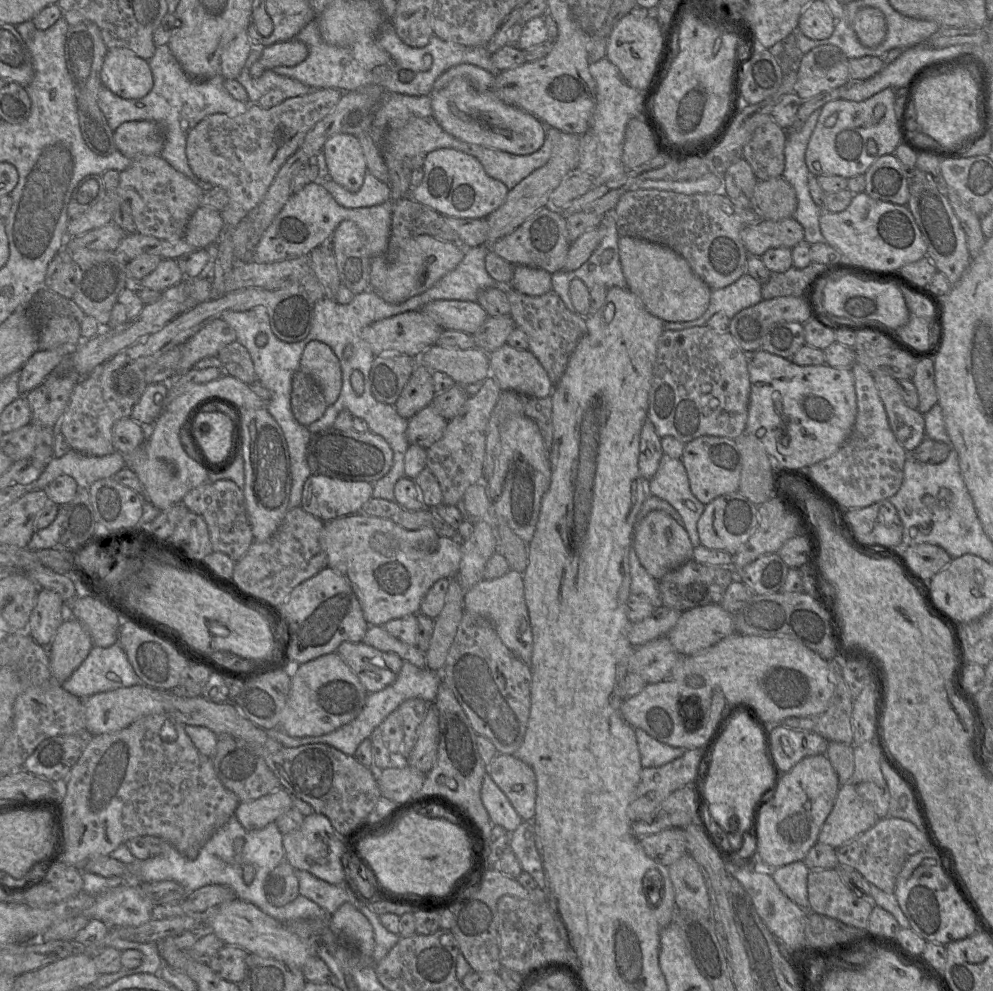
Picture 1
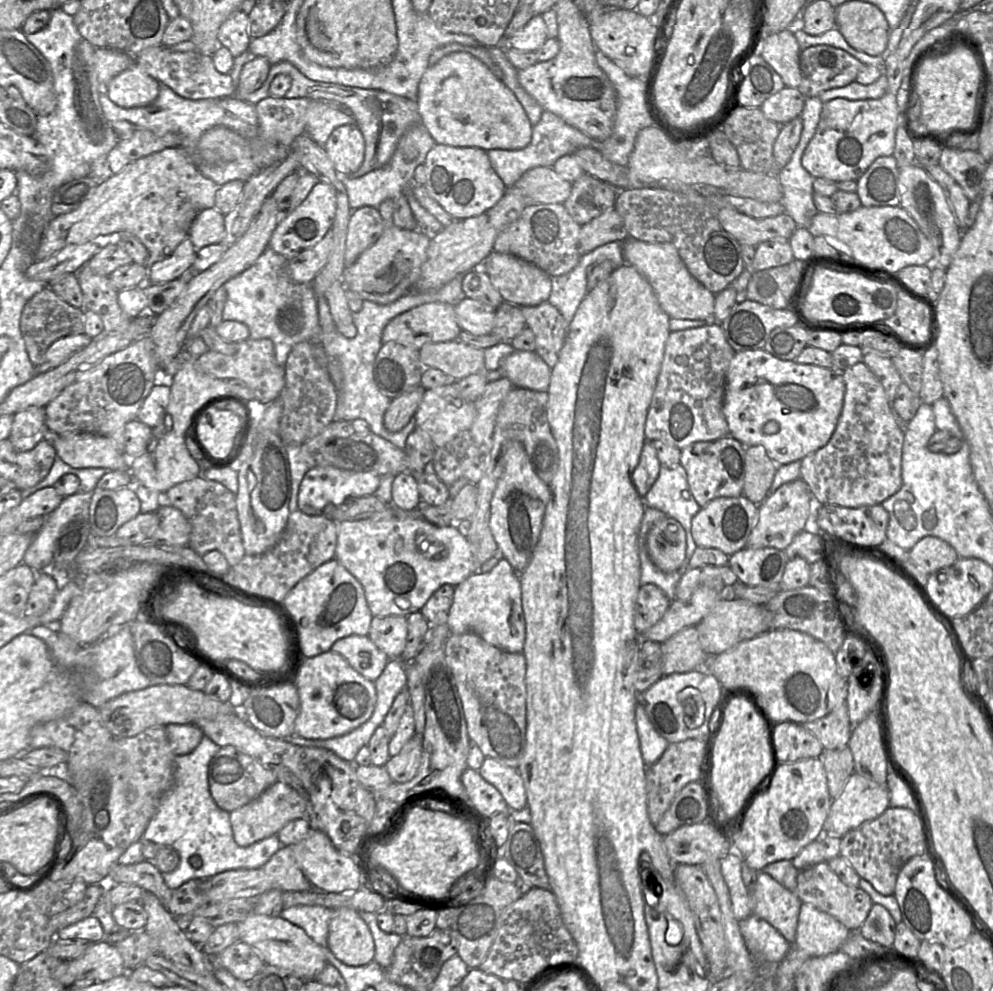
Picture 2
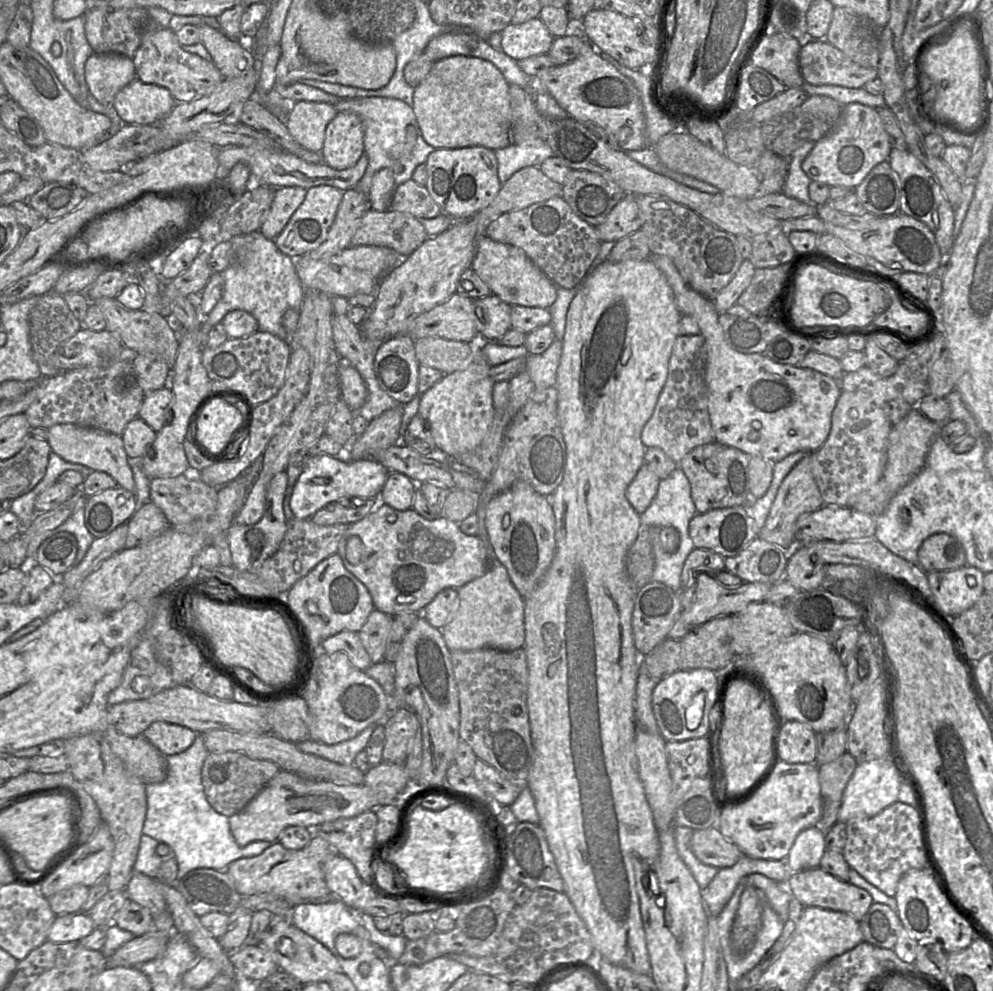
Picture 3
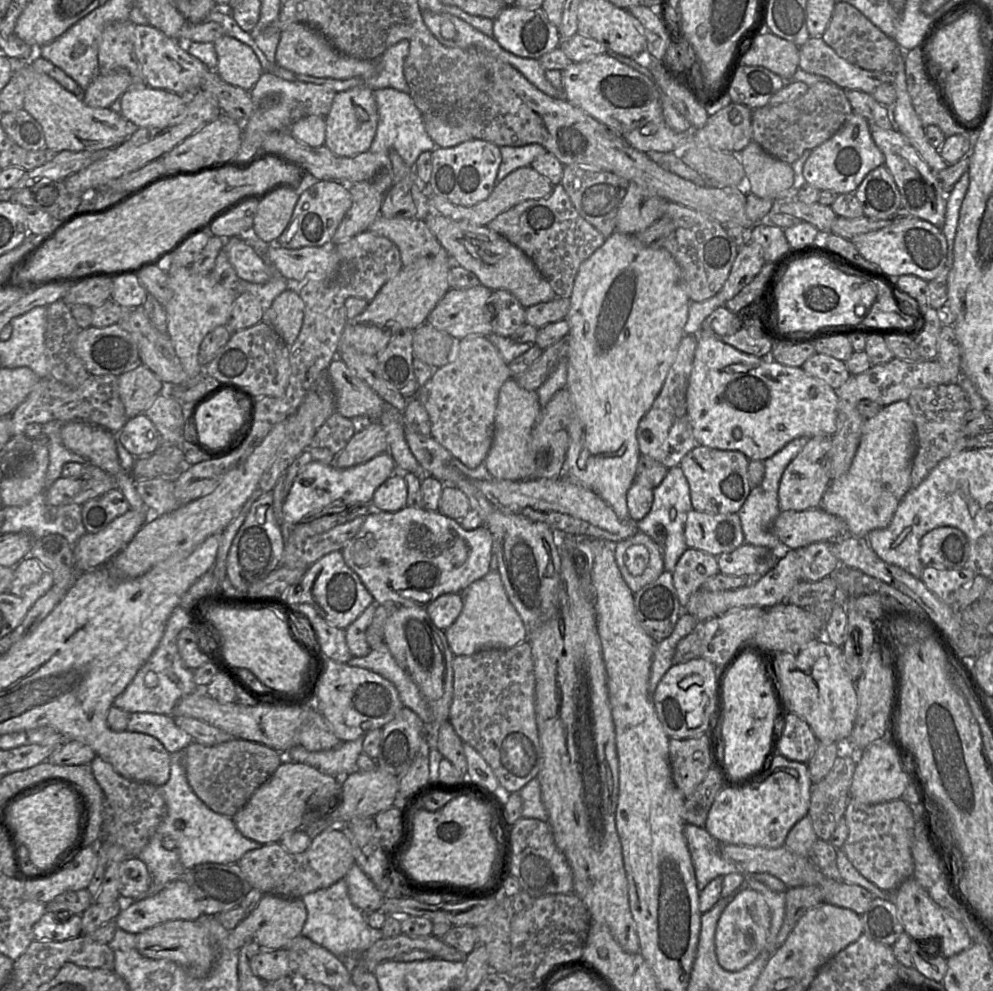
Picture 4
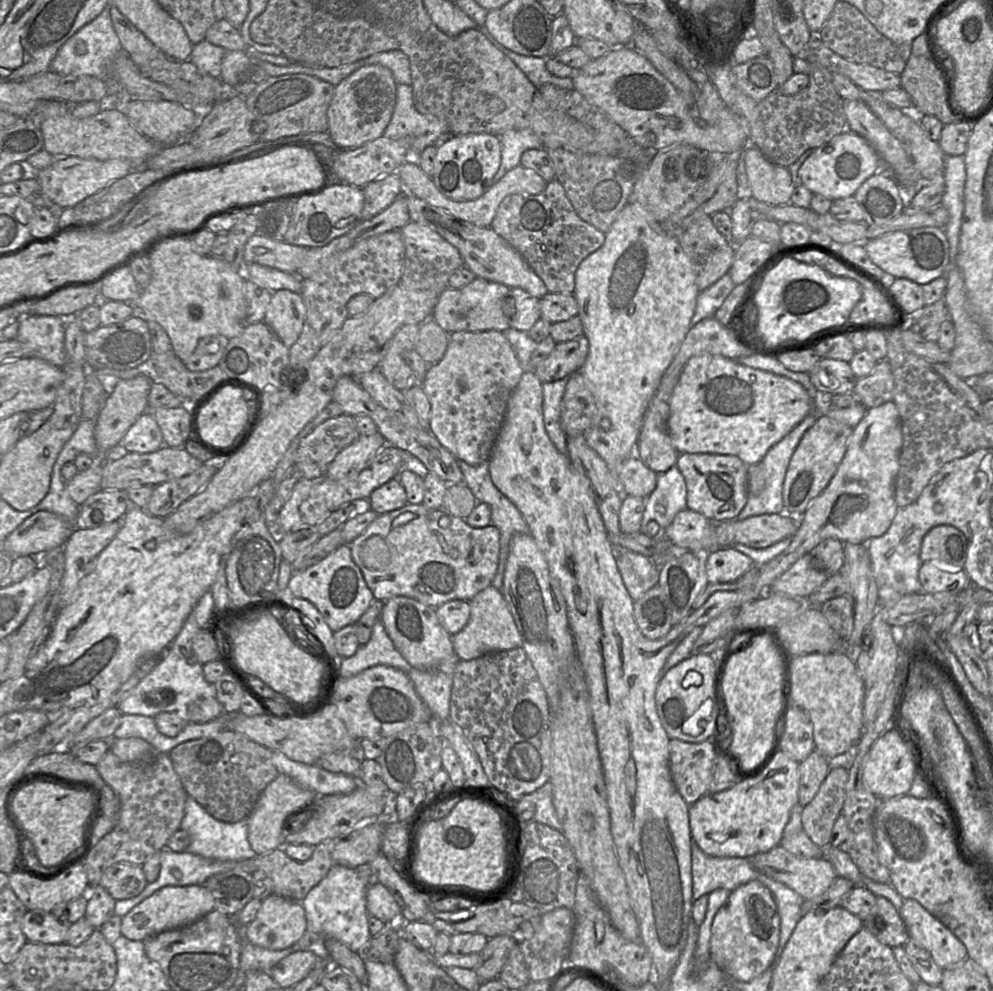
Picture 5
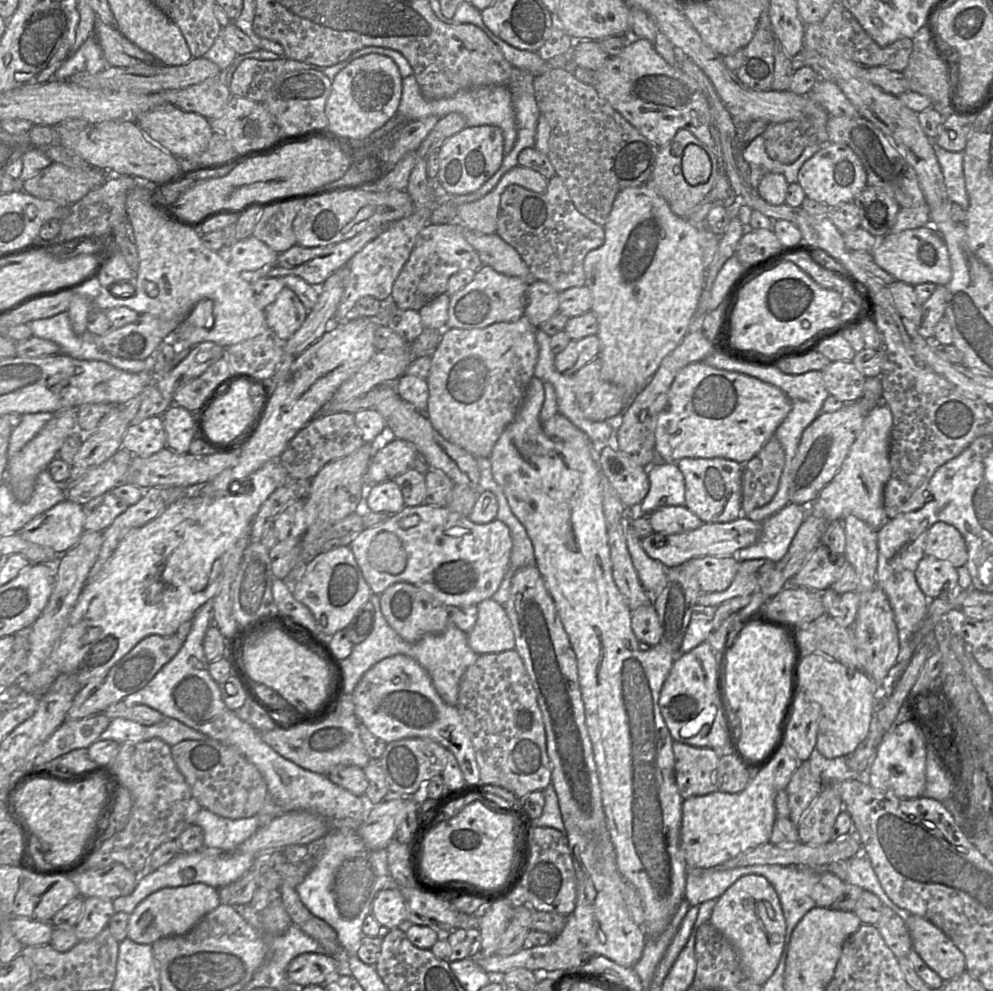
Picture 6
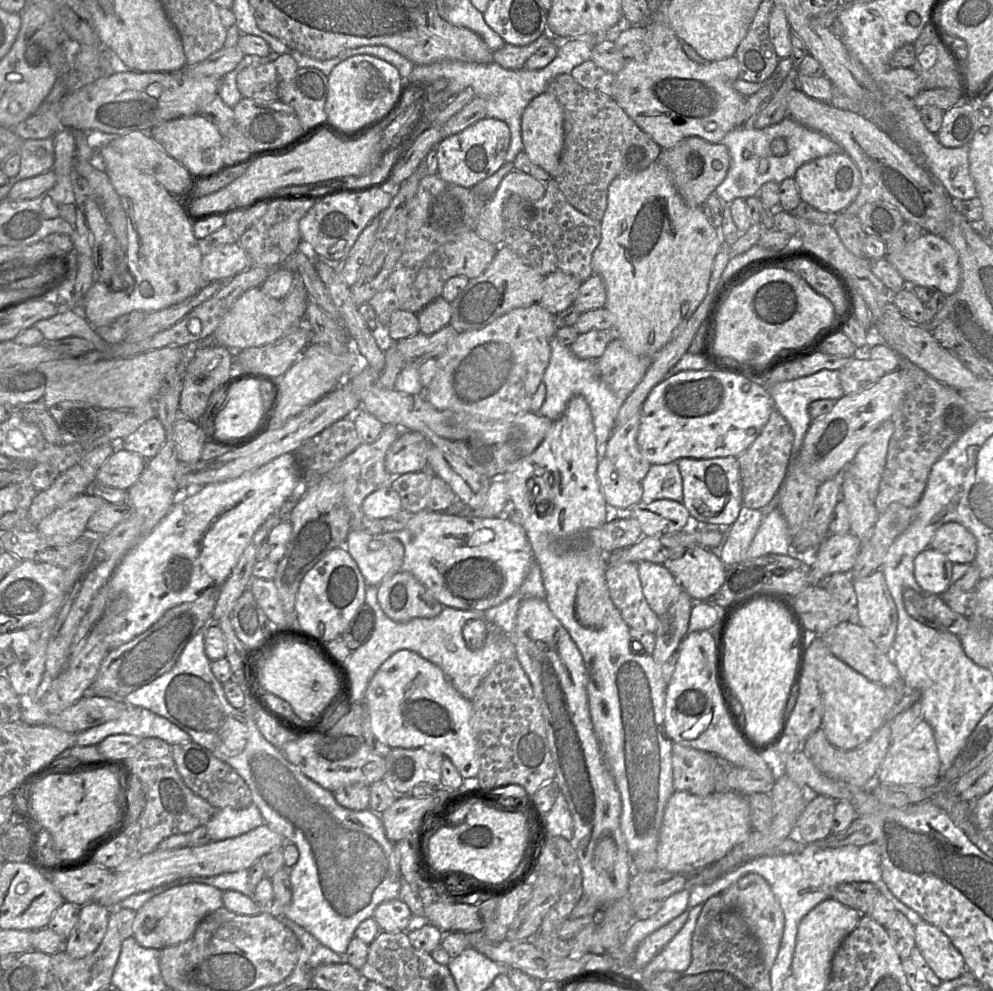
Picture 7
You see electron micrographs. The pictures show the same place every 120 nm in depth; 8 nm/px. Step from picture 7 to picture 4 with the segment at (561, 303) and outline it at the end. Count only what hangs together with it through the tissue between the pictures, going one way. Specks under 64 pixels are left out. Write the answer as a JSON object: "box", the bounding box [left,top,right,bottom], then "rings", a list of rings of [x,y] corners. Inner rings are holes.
{"box":[487,290,526,337],"rings":[[[507,290],[493,291],[487,306],[492,315],[491,334],[510,337],[525,324],[526,308]]]}

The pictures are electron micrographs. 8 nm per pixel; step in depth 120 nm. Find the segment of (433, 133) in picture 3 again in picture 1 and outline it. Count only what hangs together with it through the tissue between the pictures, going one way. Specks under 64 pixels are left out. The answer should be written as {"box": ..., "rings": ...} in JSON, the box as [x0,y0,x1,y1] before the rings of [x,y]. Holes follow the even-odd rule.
{"box":[430,77,547,155],"rings":[[[462,77],[452,79],[440,90],[430,94],[433,115],[444,131],[455,138],[476,145],[490,147],[515,155],[529,155],[543,145],[547,136],[547,127],[534,115],[499,99],[491,90],[478,91]]]}

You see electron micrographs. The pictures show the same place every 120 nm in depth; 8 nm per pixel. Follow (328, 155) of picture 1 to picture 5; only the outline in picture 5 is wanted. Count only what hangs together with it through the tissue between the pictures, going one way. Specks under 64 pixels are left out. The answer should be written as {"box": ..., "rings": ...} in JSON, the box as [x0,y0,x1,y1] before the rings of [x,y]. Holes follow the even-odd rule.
{"box":[327,64,397,149],"rings":[[[379,64],[357,69],[335,86],[333,98],[327,109],[327,133],[334,144],[333,149],[358,148],[382,136],[394,111],[396,87],[397,83],[390,70]]]}

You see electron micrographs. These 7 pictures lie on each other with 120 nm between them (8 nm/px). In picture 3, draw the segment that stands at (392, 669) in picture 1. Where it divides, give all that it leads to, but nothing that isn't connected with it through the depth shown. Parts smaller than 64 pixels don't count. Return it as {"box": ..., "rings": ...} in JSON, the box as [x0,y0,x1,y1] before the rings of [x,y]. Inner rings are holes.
{"box":[320,631,372,671],"rings":[[[341,631],[328,637],[322,641],[320,651],[328,655],[336,652],[344,652],[350,663],[361,671],[365,671],[372,665],[371,659],[357,632]]]}

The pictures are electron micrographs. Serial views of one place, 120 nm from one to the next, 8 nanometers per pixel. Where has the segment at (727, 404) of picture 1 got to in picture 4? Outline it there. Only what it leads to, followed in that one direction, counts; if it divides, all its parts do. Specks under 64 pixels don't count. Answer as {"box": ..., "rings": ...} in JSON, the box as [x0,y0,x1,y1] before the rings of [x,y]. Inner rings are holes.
{"box":[636,335,699,468],"rings":[[[685,335],[682,338],[662,389],[650,410],[640,420],[636,431],[641,455],[660,462],[666,468],[679,466],[682,458],[699,445],[693,435],[686,404],[686,392],[697,344],[698,335]]]}

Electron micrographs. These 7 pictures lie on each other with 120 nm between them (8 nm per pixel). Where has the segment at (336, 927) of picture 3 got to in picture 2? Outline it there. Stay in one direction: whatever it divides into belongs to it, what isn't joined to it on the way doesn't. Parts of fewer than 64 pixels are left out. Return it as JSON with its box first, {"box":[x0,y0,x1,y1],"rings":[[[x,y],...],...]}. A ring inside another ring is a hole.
{"box":[280,905,334,948],"rings":[[[297,905],[284,908],[280,916],[301,927],[321,947],[328,948],[329,923],[334,910],[320,905]]]}

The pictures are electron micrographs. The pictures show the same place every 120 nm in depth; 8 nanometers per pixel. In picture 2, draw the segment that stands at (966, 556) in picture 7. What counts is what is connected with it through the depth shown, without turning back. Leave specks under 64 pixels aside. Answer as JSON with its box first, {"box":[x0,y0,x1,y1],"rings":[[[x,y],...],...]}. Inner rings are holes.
{"box":[908,536,959,575],"rings":[[[935,536],[921,538],[908,553],[909,559],[929,575],[953,565],[959,559],[956,550],[948,542]]]}

